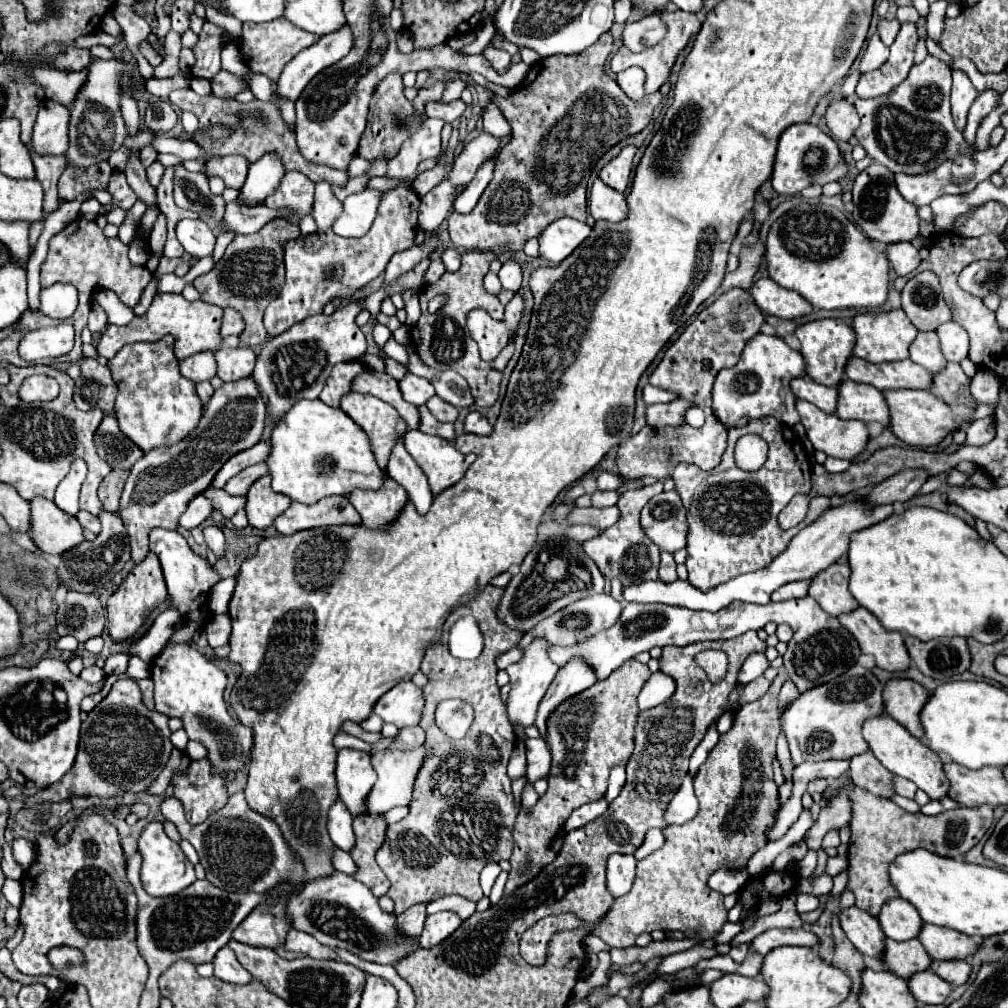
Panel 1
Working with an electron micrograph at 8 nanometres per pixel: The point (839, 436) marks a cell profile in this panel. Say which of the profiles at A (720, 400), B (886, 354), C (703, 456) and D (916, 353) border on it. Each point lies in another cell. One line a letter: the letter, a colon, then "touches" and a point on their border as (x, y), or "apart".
A: touches (797, 410)
B: apart
C: apart
D: apart

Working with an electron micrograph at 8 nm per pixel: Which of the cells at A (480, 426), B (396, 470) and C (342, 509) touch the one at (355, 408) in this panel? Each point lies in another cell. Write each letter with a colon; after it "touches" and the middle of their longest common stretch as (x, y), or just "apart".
A: apart
B: touches (391, 451)
C: apart

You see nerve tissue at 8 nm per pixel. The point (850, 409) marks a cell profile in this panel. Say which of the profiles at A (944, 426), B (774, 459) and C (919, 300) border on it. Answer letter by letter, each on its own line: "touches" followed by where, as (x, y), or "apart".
A: touches (887, 408)
B: apart
C: apart

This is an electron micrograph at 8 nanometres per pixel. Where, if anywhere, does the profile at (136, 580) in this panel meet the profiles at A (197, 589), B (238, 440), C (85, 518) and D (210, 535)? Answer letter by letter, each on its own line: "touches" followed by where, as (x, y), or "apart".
A: touches (161, 570)
B: touches (143, 559)
C: apart
D: apart

